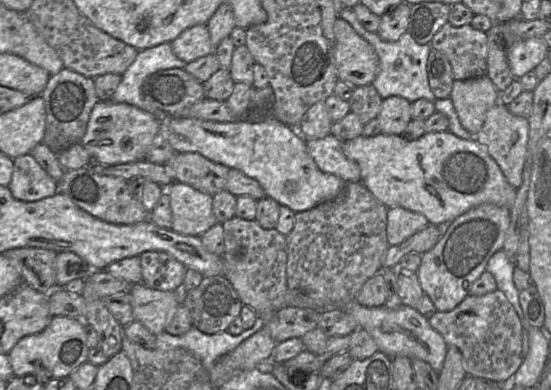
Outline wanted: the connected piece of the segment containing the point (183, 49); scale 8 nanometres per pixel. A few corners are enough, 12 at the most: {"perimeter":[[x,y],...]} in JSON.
{"perimeter":[[206,24],[185,29],[170,44],[187,64],[213,52]]}

